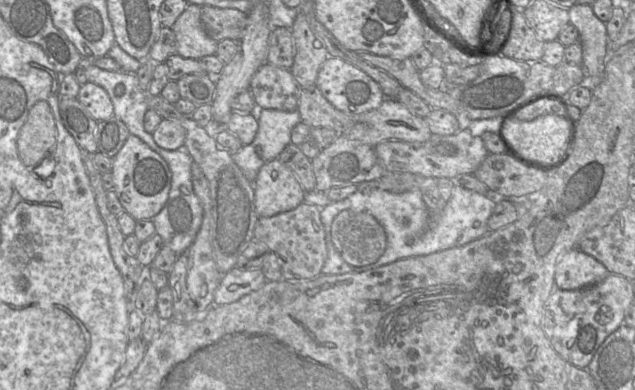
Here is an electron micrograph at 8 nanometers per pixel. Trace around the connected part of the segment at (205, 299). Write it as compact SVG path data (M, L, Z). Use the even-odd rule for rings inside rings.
M193 161L192 182L195 194L203 207L203 220L193 243L178 256L169 274L169 286L173 294L173 318L180 323L190 323L199 319L214 304L215 291L223 274L217 268L212 247L212 203L207 178Z

